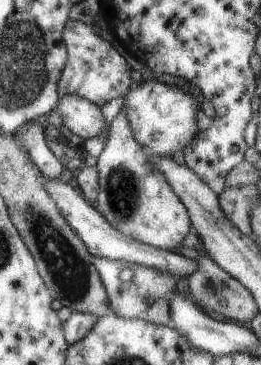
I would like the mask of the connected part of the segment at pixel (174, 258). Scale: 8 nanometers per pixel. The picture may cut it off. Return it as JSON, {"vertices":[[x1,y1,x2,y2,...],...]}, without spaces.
{"vertices":[[43,176,43,185,48,194,55,200,56,206,64,215,67,223,79,234,86,248,96,257,121,260,132,264,144,265,150,268,166,271,170,274,189,277,196,269,197,262,178,255,174,251,165,251,144,243,134,240,132,237,122,234,104,218,104,215,84,199,83,195,78,194,66,180,48,179]]}

